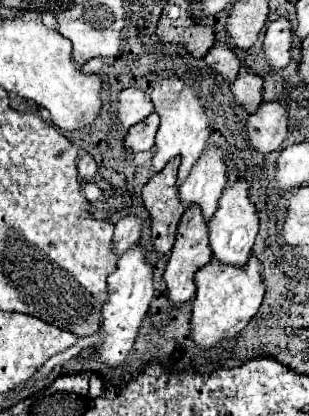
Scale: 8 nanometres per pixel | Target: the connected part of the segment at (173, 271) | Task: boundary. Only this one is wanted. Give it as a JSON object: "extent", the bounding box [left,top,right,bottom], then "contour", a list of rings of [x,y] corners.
{"extent":[162,208,210,306],"contour":[[[188,208],[182,214],[182,220],[178,224],[176,242],[174,242],[170,260],[166,264],[164,276],[162,276],[162,280],[166,284],[166,298],[172,306],[182,306],[194,296],[196,286],[192,284],[192,276],[200,268],[204,268],[208,262],[210,262],[210,256],[208,256],[208,226],[204,224],[204,220],[200,216],[200,208]]]}

